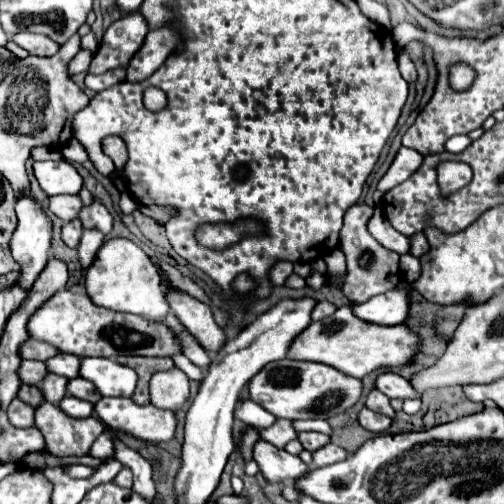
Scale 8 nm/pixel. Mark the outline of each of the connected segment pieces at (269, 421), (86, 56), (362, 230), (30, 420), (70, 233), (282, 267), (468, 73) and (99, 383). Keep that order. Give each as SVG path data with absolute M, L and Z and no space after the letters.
M246 400L244 404L238 402L236 418L242 420L244 424L248 424L248 426L256 426L258 430L270 428L276 422L276 416L272 416L270 412L266 412L260 404L256 404L252 400Z
M80 50L80 52L74 56L74 60L72 60L72 64L70 64L68 68L70 68L72 74L80 74L80 72L88 70L90 62L92 62L92 52L88 52L88 50Z
M354 204L344 216L344 228L340 232L340 250L346 254L347 273L341 291L350 300L350 304L362 304L376 294L392 290L400 280L400 256L386 250L370 232L368 220L372 218L374 208L366 204Z
M20 398L12 400L12 404L8 406L8 418L16 428L28 428L34 426L34 408L26 402L22 402Z
M76 218L72 222L68 222L64 228L62 228L62 240L68 248L76 248L80 244L80 236L82 236L82 222Z
M278 262L278 264L270 270L270 280L272 280L276 286L282 286L290 274L292 274L292 264L290 264L290 262Z
M456 64L456 68L452 68L452 88L454 90L468 88L472 80L474 80L474 74L470 68L466 68L466 64Z
M82 358L80 376L94 382L102 396L132 396L136 372L110 358Z

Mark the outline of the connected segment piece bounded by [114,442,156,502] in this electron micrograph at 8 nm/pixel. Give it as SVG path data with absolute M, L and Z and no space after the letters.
M116 442L116 460L120 460L122 464L126 464L132 472L134 472L134 490L140 492L140 496L148 502L154 500L156 496L156 486L154 486L154 478L152 478L152 466L148 464L148 460L144 460L136 450L130 450L126 444Z

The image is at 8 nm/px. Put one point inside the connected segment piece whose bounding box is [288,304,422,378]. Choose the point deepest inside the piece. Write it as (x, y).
(344, 341)

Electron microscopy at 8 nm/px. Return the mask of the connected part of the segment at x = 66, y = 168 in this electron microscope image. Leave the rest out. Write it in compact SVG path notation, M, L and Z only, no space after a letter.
M62 160L62 162L34 162L34 174L48 196L56 194L78 194L84 186L78 170Z

